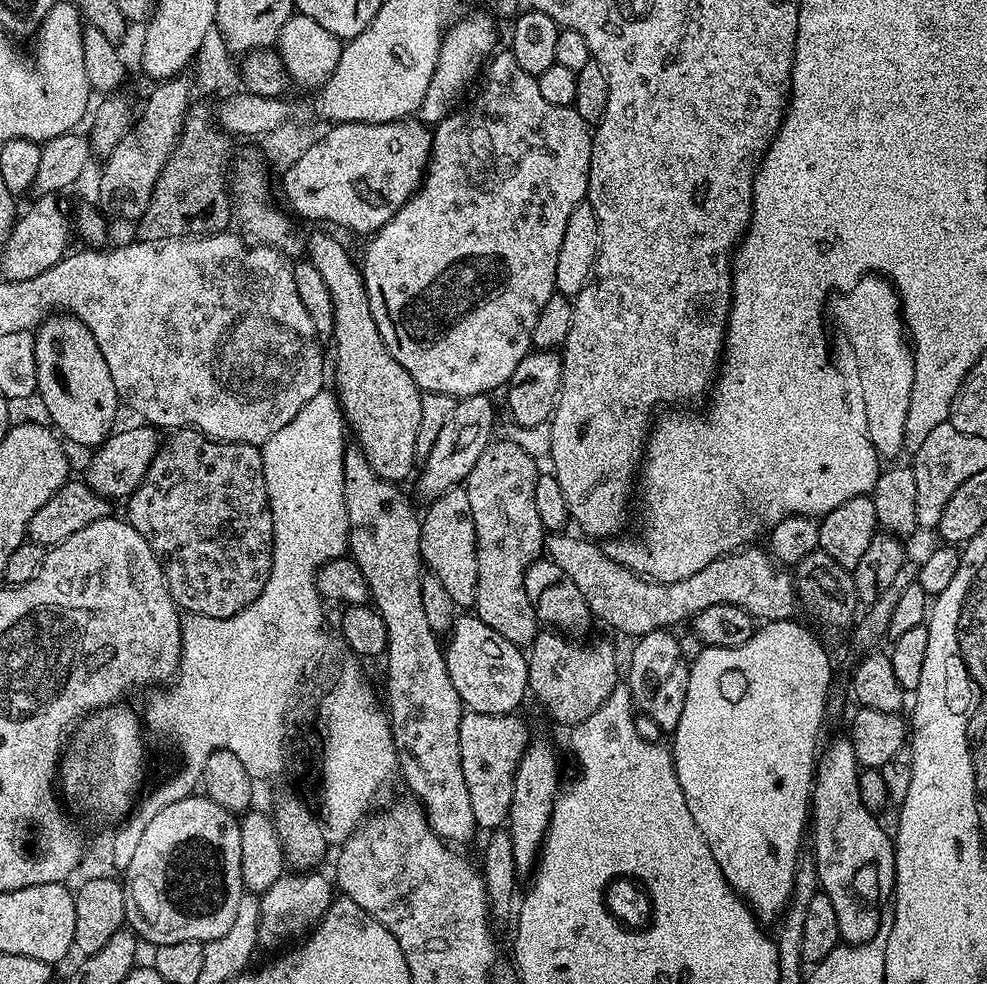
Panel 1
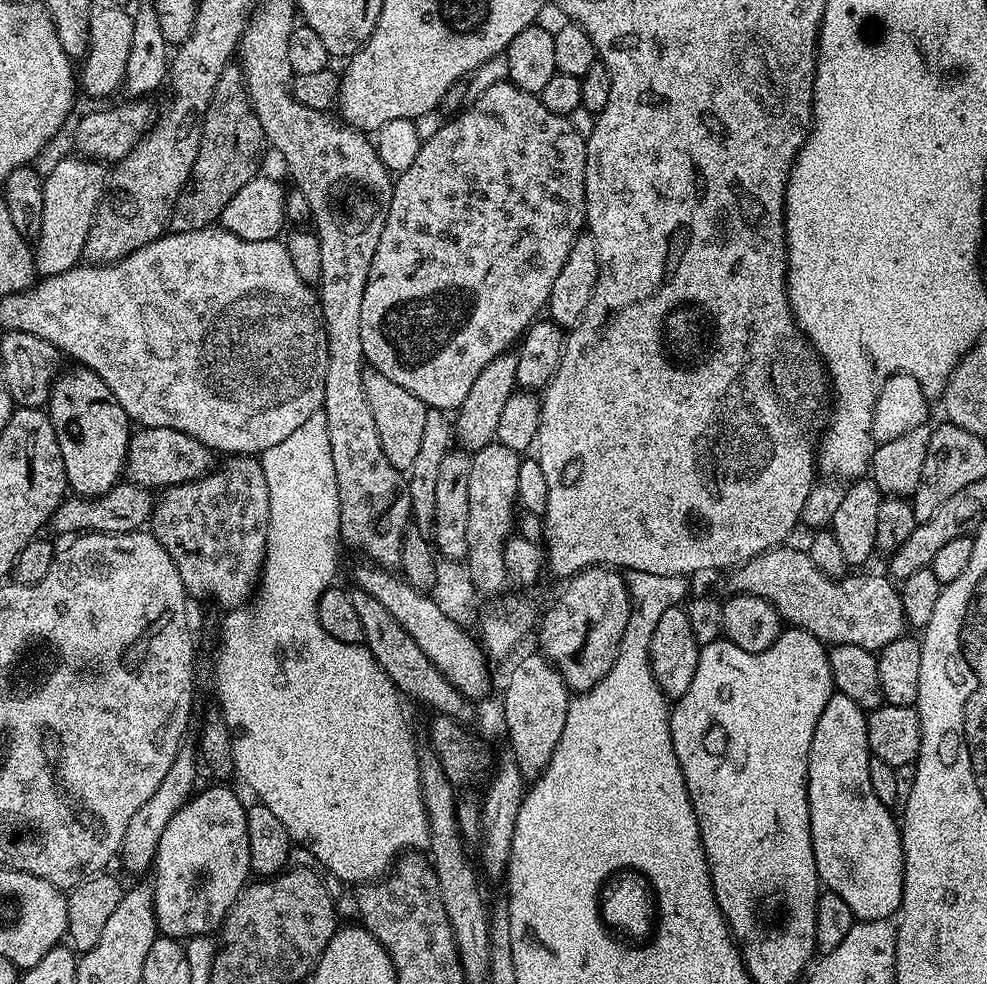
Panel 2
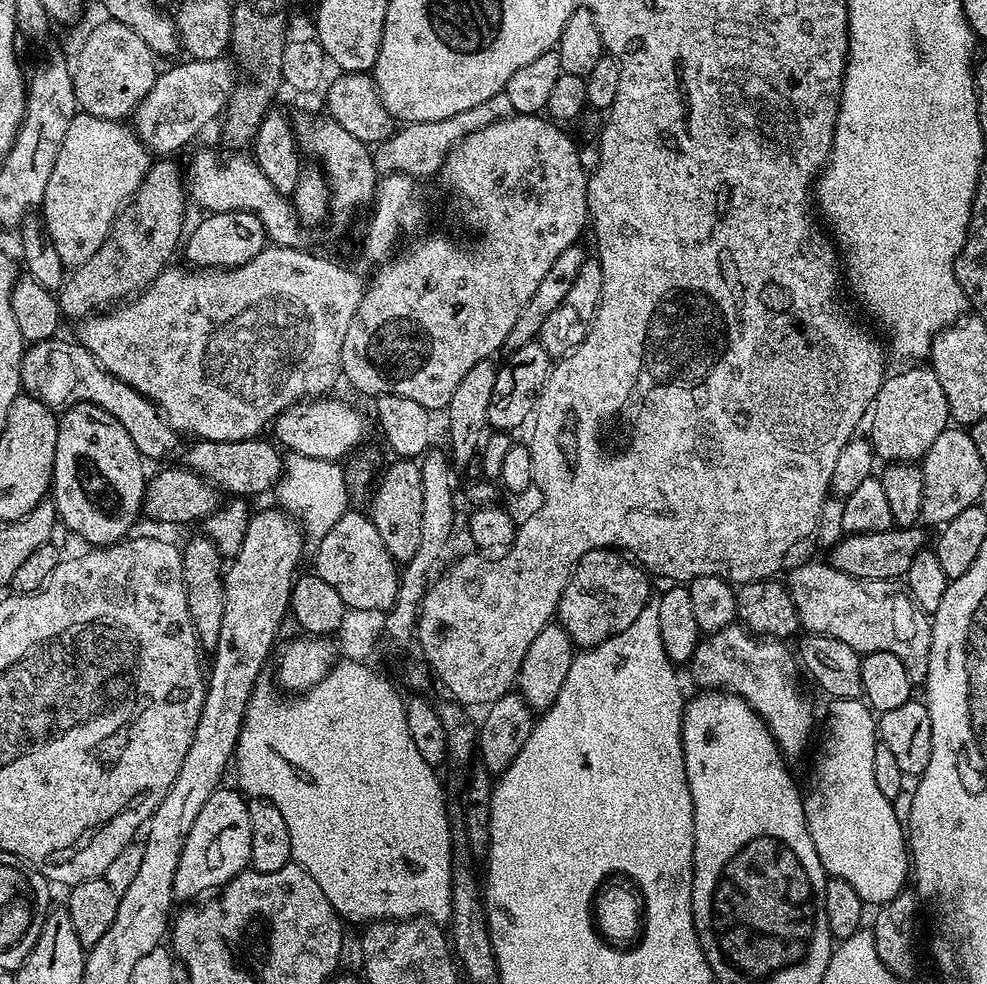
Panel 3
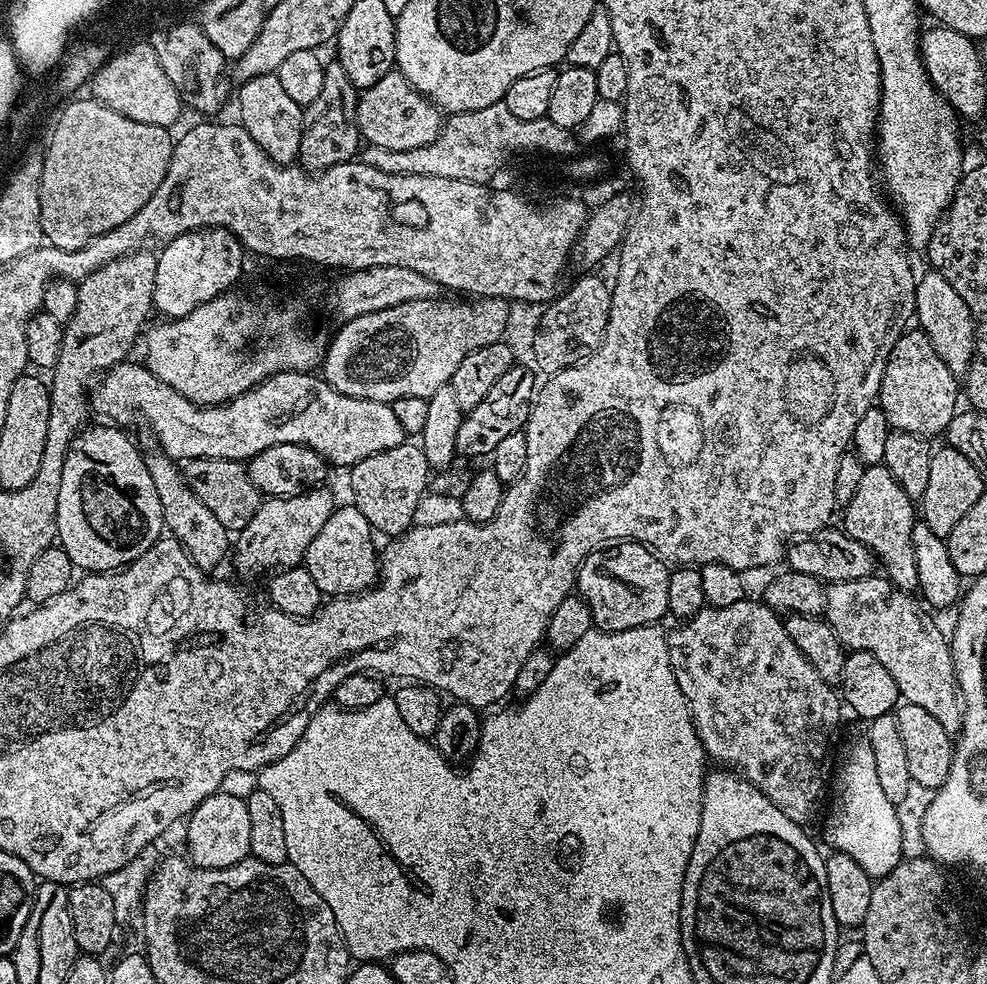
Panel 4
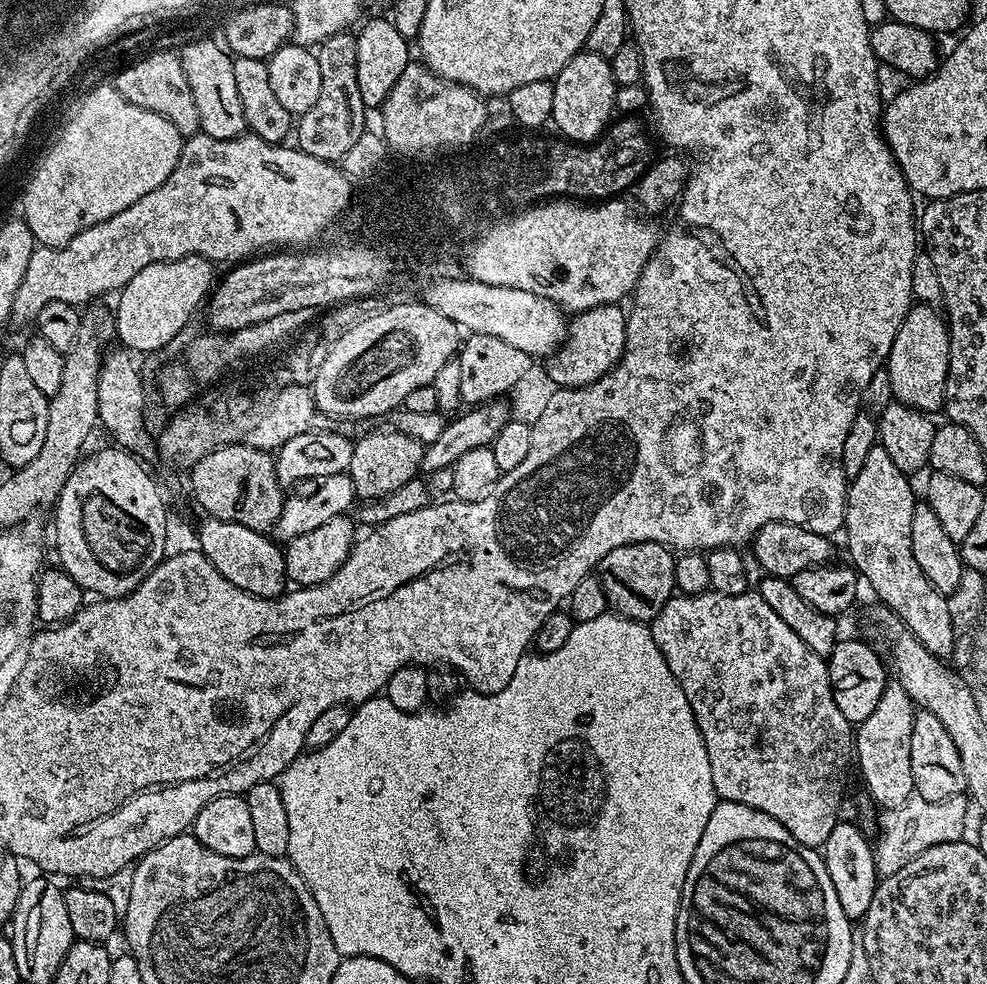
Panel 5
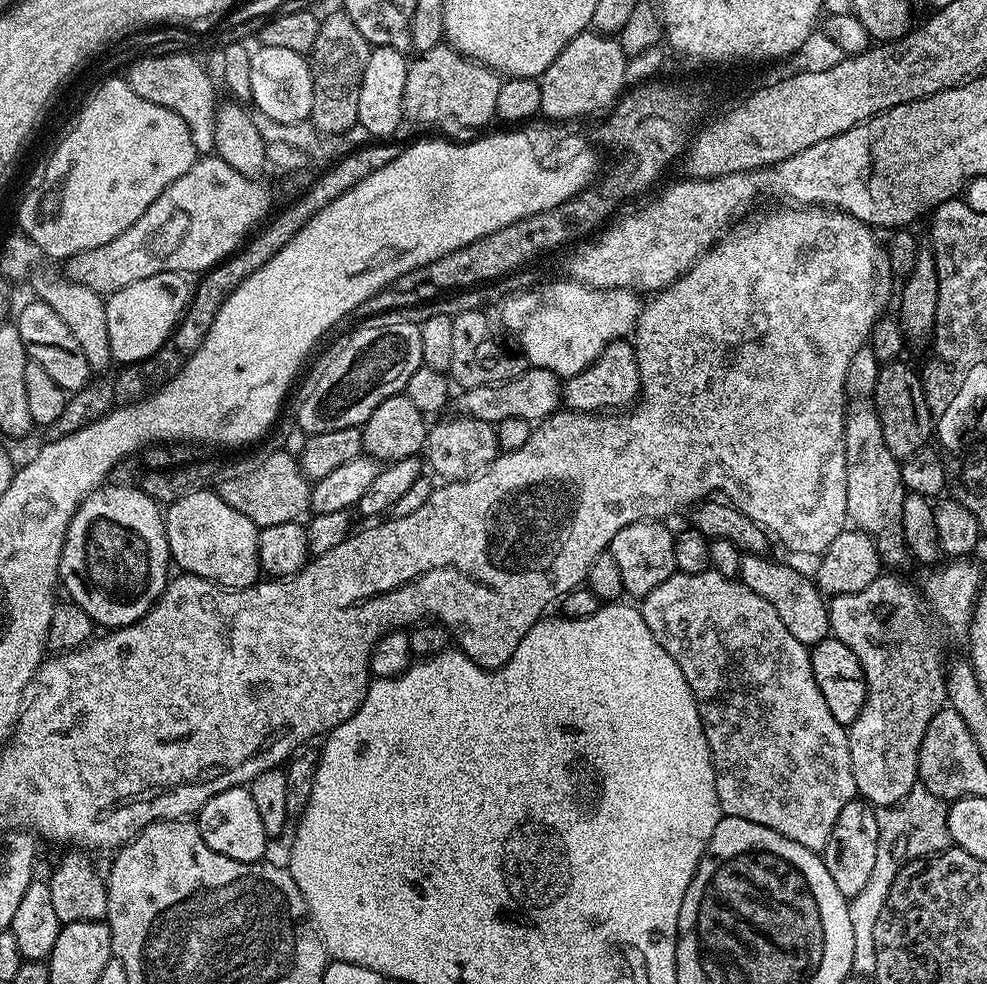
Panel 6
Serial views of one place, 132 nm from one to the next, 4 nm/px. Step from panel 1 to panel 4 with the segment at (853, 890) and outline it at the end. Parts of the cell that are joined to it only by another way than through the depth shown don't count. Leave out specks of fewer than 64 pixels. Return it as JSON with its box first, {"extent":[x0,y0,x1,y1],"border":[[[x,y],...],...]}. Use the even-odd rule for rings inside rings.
{"extent":[824,738,902,878],"border":[[[866,738],[856,740],[844,752],[836,777],[830,780],[832,809],[824,820],[824,840],[829,849],[850,854],[862,870],[873,878],[890,874],[902,859],[902,829],[898,826],[896,805],[886,798],[874,763],[874,750]]]}

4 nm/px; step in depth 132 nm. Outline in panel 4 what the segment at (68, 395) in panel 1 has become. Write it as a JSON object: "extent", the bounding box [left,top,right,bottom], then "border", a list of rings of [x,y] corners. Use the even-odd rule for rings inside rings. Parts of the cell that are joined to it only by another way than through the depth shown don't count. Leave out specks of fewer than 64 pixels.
{"extent":[56,426,165,574],"border":[[[104,426],[108,428],[85,427],[73,438],[70,450],[66,454],[66,462],[62,466],[62,490],[58,490],[58,518],[56,519],[56,534],[59,547],[63,548],[64,553],[72,559],[73,565],[81,573],[91,574],[93,572],[114,572],[134,563],[154,542],[160,539],[165,531],[164,519],[162,518],[162,502],[158,502],[158,490],[154,490],[154,482],[150,478],[150,470],[146,470],[144,461],[145,453],[136,449],[136,444],[127,436],[127,431],[121,430],[116,426]]]}

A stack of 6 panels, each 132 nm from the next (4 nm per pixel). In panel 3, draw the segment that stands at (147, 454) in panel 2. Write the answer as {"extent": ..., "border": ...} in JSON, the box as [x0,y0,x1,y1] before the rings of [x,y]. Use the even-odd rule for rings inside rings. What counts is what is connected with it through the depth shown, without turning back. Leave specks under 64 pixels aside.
{"extent":[182,438,282,498],"border":[[[196,438],[185,450],[182,464],[192,472],[207,476],[217,489],[225,493],[232,492],[228,494],[236,498],[253,498],[252,496],[260,496],[263,492],[271,493],[280,483],[282,452],[271,439],[264,439],[218,442]]]}

